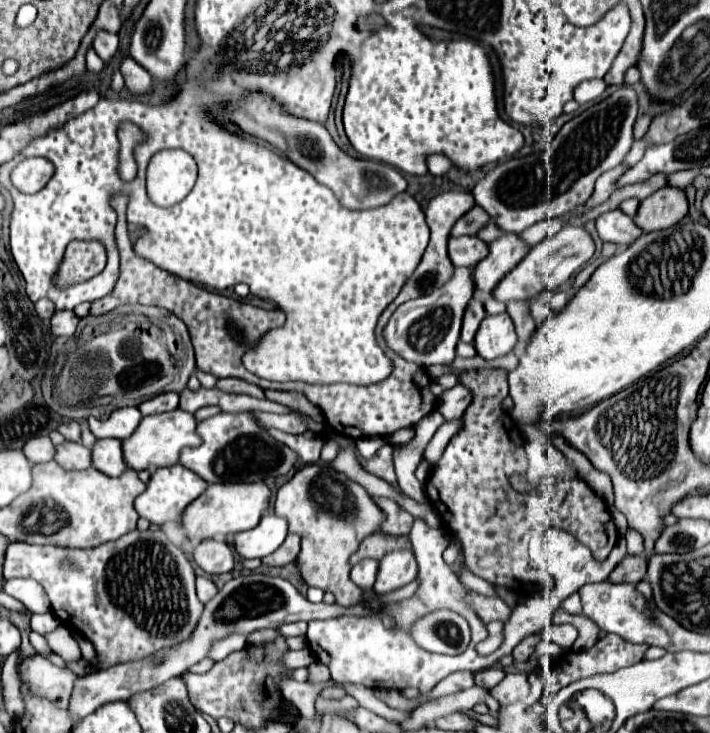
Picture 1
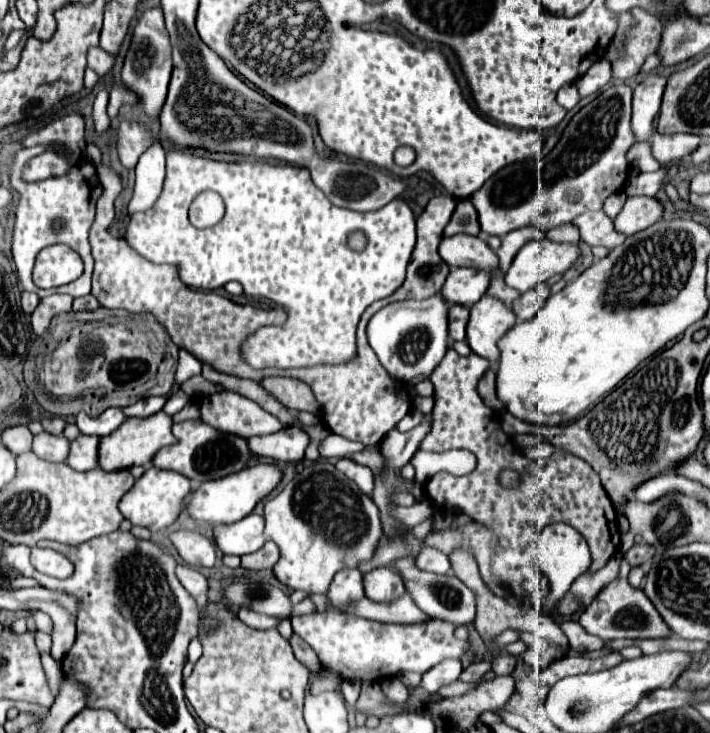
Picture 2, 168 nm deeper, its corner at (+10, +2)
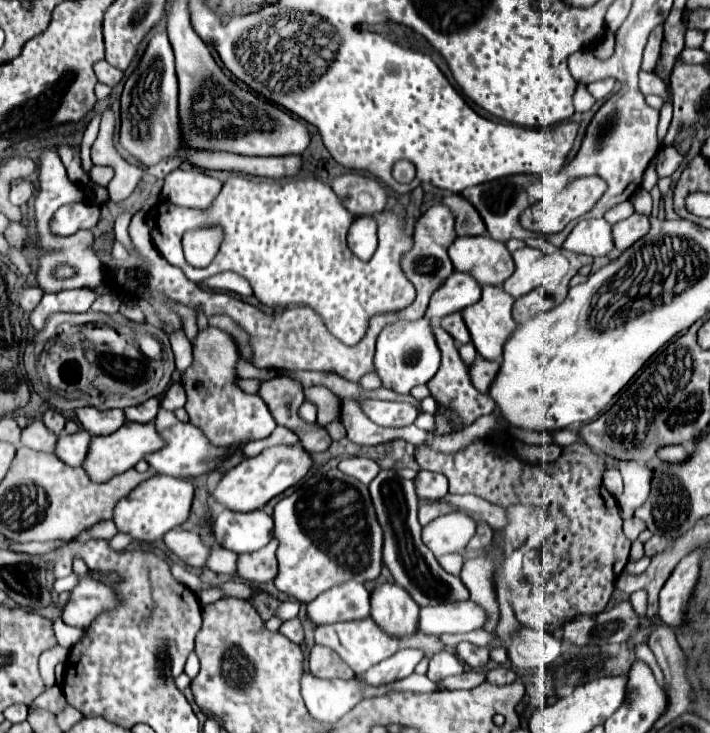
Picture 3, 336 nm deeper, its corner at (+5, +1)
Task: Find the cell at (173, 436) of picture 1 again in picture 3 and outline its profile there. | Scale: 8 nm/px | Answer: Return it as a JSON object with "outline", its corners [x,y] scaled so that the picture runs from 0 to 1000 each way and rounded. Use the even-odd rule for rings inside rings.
{"outline":[[[176,576],[176,581],[170,581],[168,587],[162,587],[154,595],[131,595],[128,598],[117,638],[131,658],[151,658],[154,652],[187,638],[204,619],[221,617],[227,608],[230,608],[230,598],[221,592],[215,576],[210,576],[210,578]]]}

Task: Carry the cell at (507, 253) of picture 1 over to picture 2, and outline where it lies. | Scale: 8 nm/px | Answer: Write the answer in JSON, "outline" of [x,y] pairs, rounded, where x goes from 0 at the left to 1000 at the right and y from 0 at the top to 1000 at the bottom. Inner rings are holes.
{"outline":[[[645,364],[634,367],[634,375],[623,392],[625,408],[631,413],[648,416],[668,416],[679,408],[690,389],[693,370],[687,367],[668,367],[668,364]]]}

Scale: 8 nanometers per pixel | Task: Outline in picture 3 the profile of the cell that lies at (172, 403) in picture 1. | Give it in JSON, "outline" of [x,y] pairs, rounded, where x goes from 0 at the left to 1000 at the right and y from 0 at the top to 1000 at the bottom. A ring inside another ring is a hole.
{"outline":[[[213,543],[213,546],[201,548],[201,551],[182,554],[173,562],[176,562],[179,576],[201,576],[204,578],[204,576],[213,576],[218,570],[221,559],[224,559],[224,546],[221,543]]]}

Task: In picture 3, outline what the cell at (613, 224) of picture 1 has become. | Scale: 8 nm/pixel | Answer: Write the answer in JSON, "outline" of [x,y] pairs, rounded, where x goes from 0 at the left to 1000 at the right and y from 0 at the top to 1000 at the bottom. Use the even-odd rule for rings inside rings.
{"outline":[[[818,300],[799,327],[793,330],[793,338],[810,347],[827,347],[832,352],[838,349],[855,349],[863,341],[861,327],[861,308],[846,300]]]}

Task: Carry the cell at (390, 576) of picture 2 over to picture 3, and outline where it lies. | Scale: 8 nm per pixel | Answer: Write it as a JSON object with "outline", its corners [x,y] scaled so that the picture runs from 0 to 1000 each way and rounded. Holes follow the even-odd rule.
{"outline":[[[537,797],[523,808],[523,843],[554,870],[587,865],[590,827],[559,797]]]}

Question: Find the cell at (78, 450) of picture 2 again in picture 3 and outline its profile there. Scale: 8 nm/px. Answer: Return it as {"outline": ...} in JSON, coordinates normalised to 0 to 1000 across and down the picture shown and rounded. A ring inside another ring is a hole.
{"outline":[[[111,587],[94,595],[89,592],[77,606],[77,622],[97,636],[114,636],[125,614],[125,600],[128,600],[128,592],[123,587]]]}

